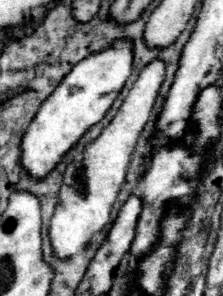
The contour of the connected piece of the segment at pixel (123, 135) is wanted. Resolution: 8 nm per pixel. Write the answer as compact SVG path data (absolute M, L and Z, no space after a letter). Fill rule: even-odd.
M152 60L150 64L146 64L140 70L138 80L130 88L128 96L124 98L112 122L100 132L96 140L86 144L80 162L68 164L60 188L60 202L50 220L50 240L58 258L74 256L82 246L86 246L92 240L94 234L98 234L110 222L112 206L124 184L126 170L132 152L136 148L138 136L152 114L158 90L164 82L164 74L166 74L166 64L162 60Z

